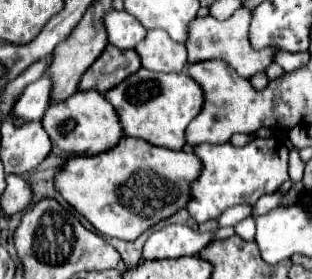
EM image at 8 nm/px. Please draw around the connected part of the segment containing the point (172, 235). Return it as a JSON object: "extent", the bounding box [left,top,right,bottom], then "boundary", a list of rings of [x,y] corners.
{"extent":[144,225,212,259],"boundary":[[[166,225],[154,231],[144,245],[144,259],[176,259],[198,255],[212,239],[212,233],[196,233],[186,225]]]}

